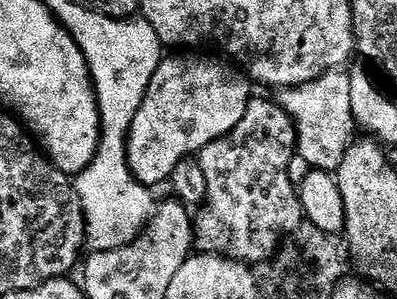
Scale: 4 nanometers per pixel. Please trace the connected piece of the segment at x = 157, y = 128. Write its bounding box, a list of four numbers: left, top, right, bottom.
[127,54,253,188]

